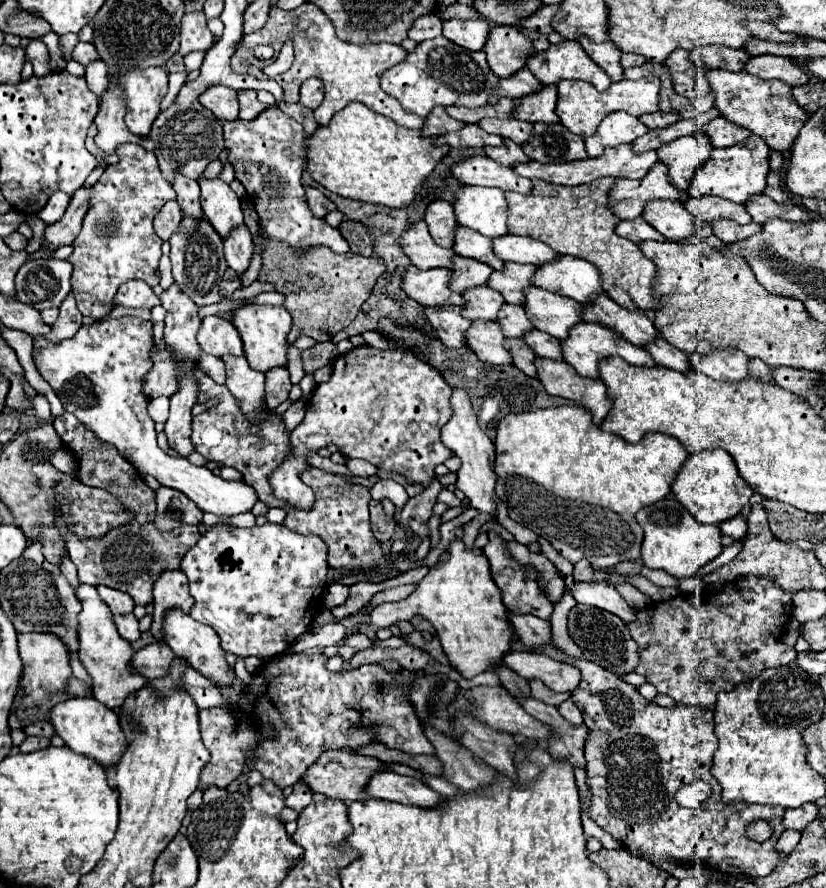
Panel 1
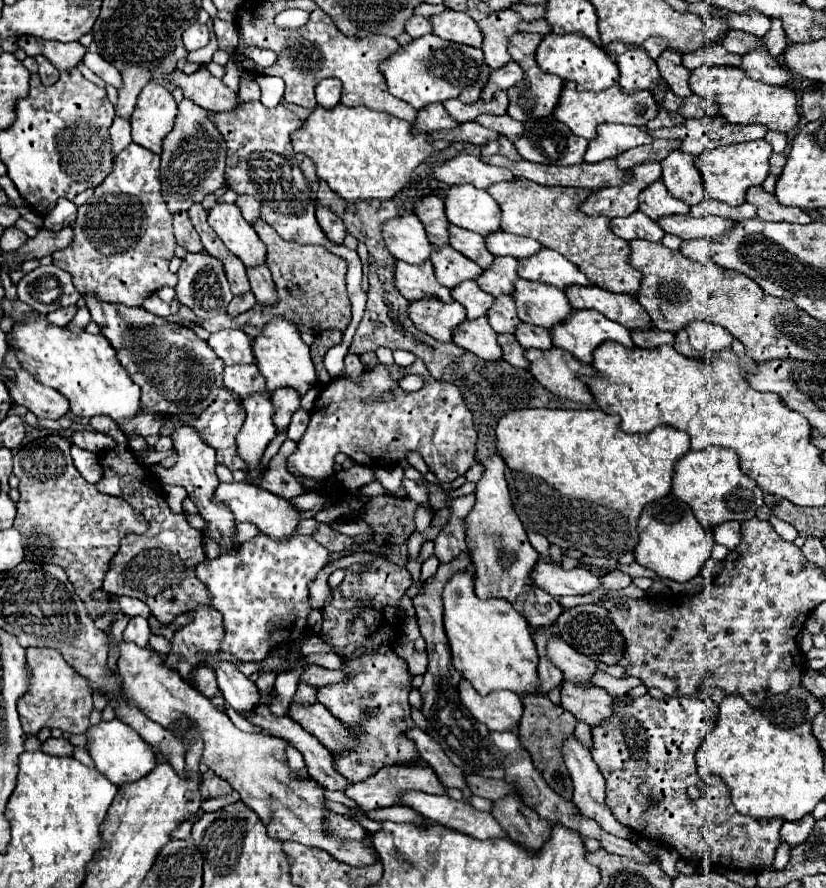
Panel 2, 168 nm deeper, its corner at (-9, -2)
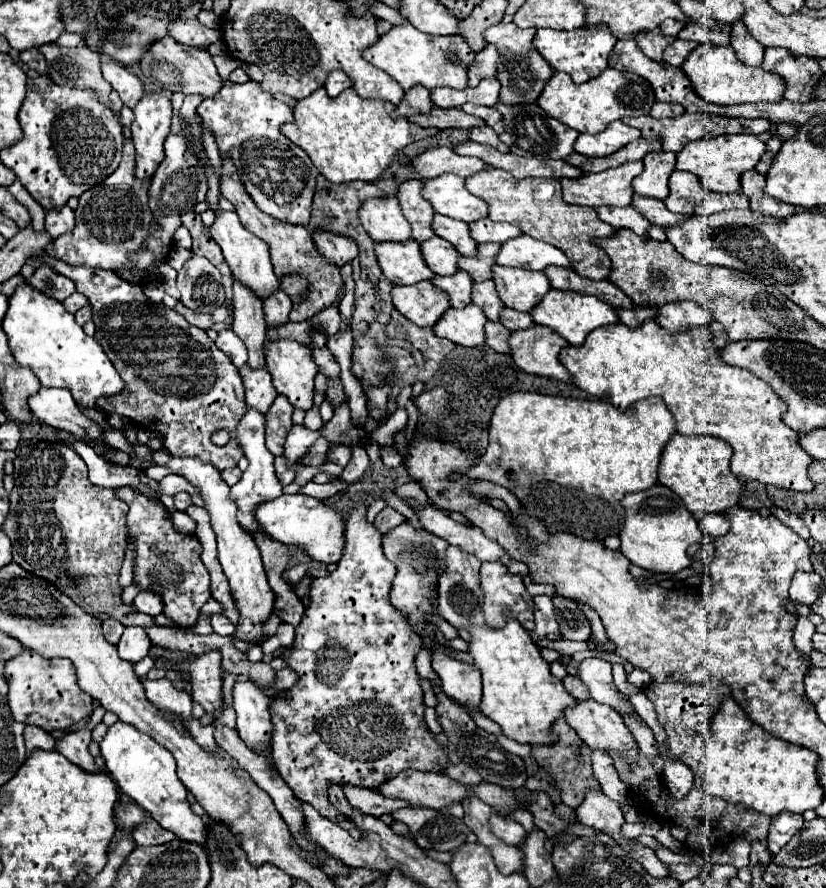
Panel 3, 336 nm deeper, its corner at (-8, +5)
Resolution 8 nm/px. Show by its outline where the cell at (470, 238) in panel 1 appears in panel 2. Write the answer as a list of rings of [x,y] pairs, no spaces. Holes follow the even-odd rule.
[[[454,224],[448,226],[450,232],[450,246],[458,252],[462,252],[466,258],[476,262],[480,268],[488,268],[494,260],[494,256],[484,246],[484,236],[476,232],[468,232],[464,228],[458,228]]]

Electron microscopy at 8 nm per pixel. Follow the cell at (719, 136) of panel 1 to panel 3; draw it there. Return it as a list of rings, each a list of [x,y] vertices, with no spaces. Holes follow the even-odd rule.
[[[685,113],[685,115],[679,115],[679,117],[673,117],[673,119],[655,119],[651,115],[643,115],[643,117],[625,117],[623,123],[631,125],[631,127],[637,127],[641,129],[643,137],[645,139],[661,139],[663,143],[663,149],[665,151],[681,151],[687,143],[691,141],[697,141],[697,139],[705,139],[705,137],[719,137],[719,135],[725,135],[725,133],[753,133],[753,135],[759,135],[763,131],[769,131],[771,129],[771,123],[767,123],[767,119],[745,119],[745,117],[723,117],[723,115],[709,115],[709,113]]]

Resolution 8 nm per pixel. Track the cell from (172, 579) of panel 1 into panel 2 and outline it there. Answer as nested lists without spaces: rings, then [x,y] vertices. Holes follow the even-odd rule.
[[[202,606],[192,610],[192,614],[194,622],[174,634],[170,640],[172,652],[166,656],[168,668],[176,668],[186,682],[192,682],[192,672],[206,662],[202,654],[218,654],[224,640],[224,624],[218,610]]]

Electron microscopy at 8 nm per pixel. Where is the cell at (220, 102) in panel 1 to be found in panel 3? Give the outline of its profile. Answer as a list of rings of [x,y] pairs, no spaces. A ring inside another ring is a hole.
[[[173,37],[159,39],[155,45],[151,45],[151,49],[141,59],[139,67],[141,67],[141,73],[149,81],[157,83],[165,91],[179,91],[179,93],[185,93],[185,95],[195,93],[195,95],[203,95],[203,97],[215,97],[223,87],[223,81],[217,73],[217,67],[213,63],[209,51],[181,45]]]

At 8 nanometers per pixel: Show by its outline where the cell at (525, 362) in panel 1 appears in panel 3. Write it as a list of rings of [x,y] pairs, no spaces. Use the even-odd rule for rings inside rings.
[[[487,323],[485,325],[485,333],[487,333],[487,345],[489,347],[493,347],[495,351],[499,351],[499,353],[509,353],[509,331],[507,331],[507,327],[503,327],[501,323]]]

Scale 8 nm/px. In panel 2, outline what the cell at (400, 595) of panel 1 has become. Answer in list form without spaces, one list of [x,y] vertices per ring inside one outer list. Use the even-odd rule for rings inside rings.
[[[464,556],[460,560],[454,560],[450,564],[441,564],[438,567],[435,576],[424,582],[422,594],[413,598],[413,604],[416,611],[416,620],[420,624],[422,638],[426,640],[426,654],[428,654],[428,672],[424,674],[424,684],[420,688],[420,694],[424,698],[424,708],[422,714],[428,720],[428,734],[442,746],[442,750],[448,754],[448,758],[464,772],[464,774],[478,774],[484,778],[498,778],[504,780],[504,752],[494,746],[490,740],[490,732],[484,724],[476,722],[470,710],[466,710],[460,702],[458,696],[458,682],[462,674],[452,666],[450,658],[450,644],[444,632],[444,622],[442,622],[442,604],[440,604],[440,594],[448,578],[456,572],[460,572],[466,566],[468,560]]]

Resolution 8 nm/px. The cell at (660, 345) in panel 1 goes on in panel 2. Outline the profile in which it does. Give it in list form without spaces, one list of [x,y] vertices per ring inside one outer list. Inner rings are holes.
[[[658,328],[650,330],[632,330],[630,332],[636,346],[658,346],[658,344],[674,344],[672,332],[662,332]]]

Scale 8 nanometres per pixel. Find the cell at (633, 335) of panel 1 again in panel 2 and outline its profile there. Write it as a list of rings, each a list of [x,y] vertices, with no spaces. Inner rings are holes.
[[[568,286],[564,292],[568,296],[570,306],[576,310],[582,308],[598,310],[600,314],[622,324],[628,330],[652,328],[648,312],[630,294],[614,294],[598,286]]]

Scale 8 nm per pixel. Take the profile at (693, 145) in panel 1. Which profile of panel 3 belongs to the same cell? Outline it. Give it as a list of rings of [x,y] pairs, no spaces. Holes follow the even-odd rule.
[[[675,169],[675,173],[671,173],[669,177],[669,197],[665,205],[673,213],[691,215],[695,211],[695,205],[701,203],[705,195],[707,195],[707,189],[703,187],[703,183],[699,183],[697,175]]]

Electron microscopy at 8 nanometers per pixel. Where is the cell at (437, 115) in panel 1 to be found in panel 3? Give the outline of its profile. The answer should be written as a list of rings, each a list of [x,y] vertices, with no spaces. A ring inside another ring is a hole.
[[[417,85],[405,93],[405,97],[397,105],[395,113],[401,117],[409,117],[409,115],[419,115],[419,113],[427,115],[433,109],[435,109],[435,103],[431,103],[431,93],[425,87]]]

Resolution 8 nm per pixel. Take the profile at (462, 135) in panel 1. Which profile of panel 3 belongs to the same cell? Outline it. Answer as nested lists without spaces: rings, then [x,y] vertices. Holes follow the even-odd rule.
[[[435,107],[435,111],[431,111],[429,115],[411,115],[409,121],[419,127],[425,127],[425,129],[427,127],[471,129],[471,127],[479,127],[479,123],[483,123],[483,119],[467,115],[463,109],[439,109],[439,107]]]

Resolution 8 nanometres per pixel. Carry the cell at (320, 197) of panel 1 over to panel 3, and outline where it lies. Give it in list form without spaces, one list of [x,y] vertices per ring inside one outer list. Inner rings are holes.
[[[315,231],[313,235],[313,241],[319,249],[319,253],[335,263],[335,265],[343,265],[343,263],[349,263],[357,257],[359,249],[355,247],[353,239],[347,239],[345,235],[331,235],[331,231]]]

